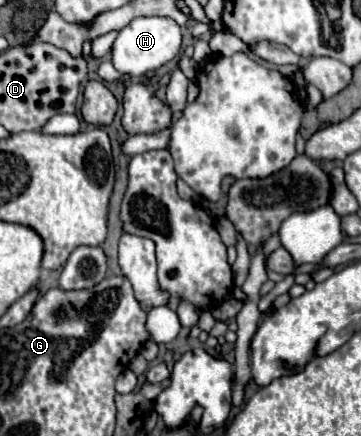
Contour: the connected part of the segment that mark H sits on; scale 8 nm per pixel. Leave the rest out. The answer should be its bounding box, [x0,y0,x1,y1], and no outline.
[112,18,182,76]

